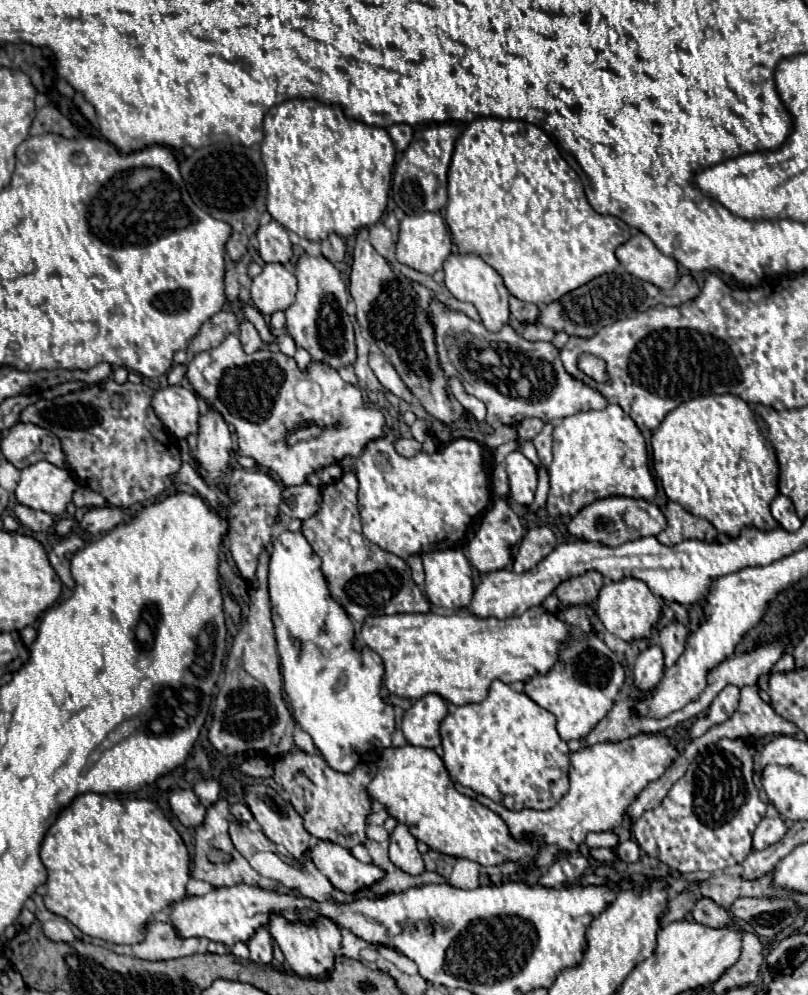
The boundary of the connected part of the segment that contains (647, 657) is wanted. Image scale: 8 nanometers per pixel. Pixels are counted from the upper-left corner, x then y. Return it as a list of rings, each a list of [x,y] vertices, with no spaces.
[[[658,645],[648,647],[642,651],[634,665],[634,687],[642,693],[648,693],[660,685],[660,679],[664,677],[664,655]]]

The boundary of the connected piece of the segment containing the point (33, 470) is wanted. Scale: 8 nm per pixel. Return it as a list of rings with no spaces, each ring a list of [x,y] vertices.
[[[38,461],[22,469],[22,479],[18,481],[14,497],[26,507],[40,509],[50,515],[62,515],[76,487],[78,483],[72,471],[60,469],[48,461]]]

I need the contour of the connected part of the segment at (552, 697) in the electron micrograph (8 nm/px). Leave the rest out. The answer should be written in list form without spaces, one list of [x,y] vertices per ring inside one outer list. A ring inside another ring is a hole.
[[[578,605],[556,613],[562,621],[574,627],[568,647],[560,653],[560,661],[546,675],[536,675],[524,683],[524,693],[558,719],[558,735],[564,741],[586,737],[596,723],[612,709],[618,691],[624,685],[624,669],[616,655],[604,645],[602,635],[594,633],[588,619],[590,607]]]

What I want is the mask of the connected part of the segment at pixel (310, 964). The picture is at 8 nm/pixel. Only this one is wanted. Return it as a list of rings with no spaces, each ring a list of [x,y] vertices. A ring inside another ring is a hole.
[[[272,913],[268,931],[280,945],[288,967],[300,977],[324,977],[332,969],[334,955],[338,953],[340,941],[342,941],[340,929],[336,927],[336,923],[332,923],[330,919],[324,919],[322,915],[318,915],[312,923],[292,923],[284,919],[280,913]]]

